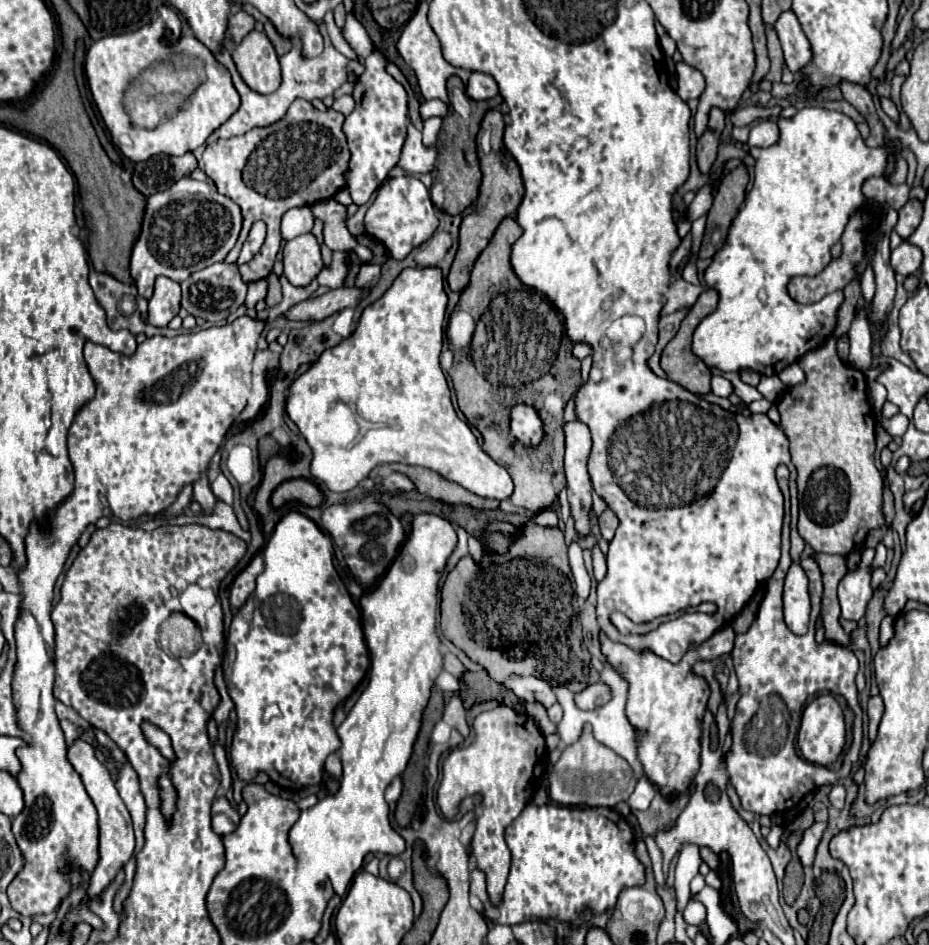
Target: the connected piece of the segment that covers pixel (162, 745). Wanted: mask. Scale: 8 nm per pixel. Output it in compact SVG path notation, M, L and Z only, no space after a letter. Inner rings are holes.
M144 723L142 729L144 729L146 739L148 739L154 747L158 747L164 757L168 757L168 759L172 761L172 759L174 759L174 753L172 753L172 745L170 745L168 735L164 735L164 733L162 733L158 727L154 727L152 723Z

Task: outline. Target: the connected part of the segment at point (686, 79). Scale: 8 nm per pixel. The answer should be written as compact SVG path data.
M680 61L676 63L676 75L678 75L678 95L684 101L698 99L704 91L704 77L700 71L690 67L688 63Z

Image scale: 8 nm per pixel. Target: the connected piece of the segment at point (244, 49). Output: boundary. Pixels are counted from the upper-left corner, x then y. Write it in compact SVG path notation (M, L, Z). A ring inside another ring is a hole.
M250 31L242 43L234 47L232 59L240 77L252 91L268 95L280 87L278 55L264 33Z

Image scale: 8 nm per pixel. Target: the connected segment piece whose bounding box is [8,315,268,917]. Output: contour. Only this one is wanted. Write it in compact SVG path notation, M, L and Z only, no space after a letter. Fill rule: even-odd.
M242 315L238 317L236 321L232 323L226 323L222 327L210 327L210 329L202 329L198 333L190 333L190 335L176 335L176 337L148 337L144 343L138 345L136 353L132 355L122 355L122 353L114 353L110 351L108 347L102 347L102 345L96 345L96 343L86 343L84 345L84 359L90 367L90 375L94 377L96 381L96 397L86 403L72 427L70 427L70 433L68 433L68 455L70 455L70 461L72 461L72 467L74 467L74 477L76 477L76 483L74 483L74 493L56 509L56 513L52 515L52 521L50 521L50 529L44 533L38 525L32 525L30 527L30 533L26 537L26 569L22 569L22 573L18 573L20 577L20 585L22 585L22 595L24 595L24 607L22 607L22 617L20 621L16 623L16 651L18 651L18 663L16 663L16 673L14 673L14 703L16 703L16 711L18 711L18 723L20 727L30 733L30 741L28 741L28 747L20 747L16 751L20 763L22 763L22 771L18 775L18 783L20 783L20 789L24 793L24 809L20 815L16 815L12 819L12 833L14 833L14 839L24 855L24 867L18 871L16 879L8 885L8 899L10 899L10 905L20 913L20 915L26 915L26 917L36 917L36 915L48 915L52 913L54 909L58 909L58 905L70 895L70 891L78 889L78 887L88 887L88 879L90 879L90 873L96 869L96 863L98 863L98 817L96 817L96 807L92 803L92 799L88 799L88 793L82 785L82 779L80 775L74 771L74 767L68 763L66 759L66 741L64 741L64 735L62 735L62 729L58 725L58 719L56 719L56 713L54 713L54 695L52 695L52 685L54 685L54 627L52 627L52 621L50 621L50 601L52 601L52 589L54 589L54 583L64 567L64 561L70 553L70 547L78 541L78 537L84 533L86 525L90 521L98 521L100 517L104 515L112 515L110 513L110 507L114 507L114 515L120 513L120 501L124 497L124 493L114 493L116 489L126 489L126 519L136 519L140 515L156 515L160 511L164 511L166 507L170 507L178 495L178 491L188 485L188 483L194 483L196 479L200 479L204 475L204 471L208 469L208 463L210 459L214 457L214 453L218 451L220 443L224 441L226 437L226 431L230 429L230 425L234 423L234 419L242 413L242 409L246 407L246 399L248 399L248 393L250 393L250 369L252 369L252 359L254 359L254 351L256 351L256 341L260 337L260 333L264 331L264 327L268 325L266 319L258 319L258 317L248 317L248 315ZM64 867L70 867L68 871L62 871Z

